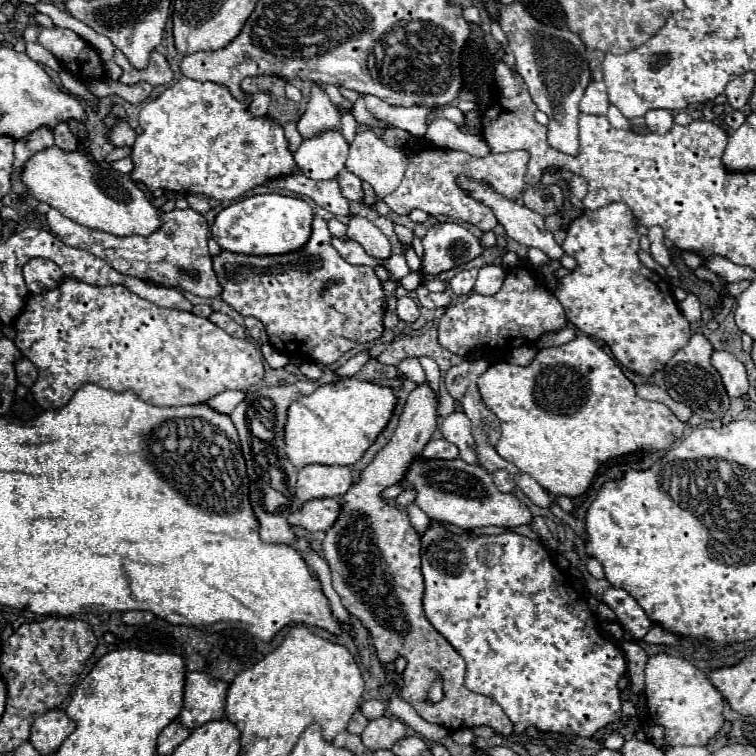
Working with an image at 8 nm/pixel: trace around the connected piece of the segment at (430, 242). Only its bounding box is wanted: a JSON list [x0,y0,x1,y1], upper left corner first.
[400,222,484,290]

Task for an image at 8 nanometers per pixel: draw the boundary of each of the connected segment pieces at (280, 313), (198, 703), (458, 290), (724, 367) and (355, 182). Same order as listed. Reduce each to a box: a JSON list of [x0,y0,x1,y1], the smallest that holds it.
[[212,216,386,366],[180,672,228,730],[448,268,478,294],[712,350,750,398],[340,168,364,202]]

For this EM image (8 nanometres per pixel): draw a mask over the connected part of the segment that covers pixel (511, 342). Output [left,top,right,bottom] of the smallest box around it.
[438,270,566,356]

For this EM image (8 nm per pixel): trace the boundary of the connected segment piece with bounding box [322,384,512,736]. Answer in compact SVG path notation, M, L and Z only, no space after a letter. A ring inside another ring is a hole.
M428 384L418 386L408 396L390 442L360 472L360 480L342 496L340 516L326 532L322 550L332 570L334 590L342 598L344 608L370 632L380 664L388 668L396 658L406 658L408 664L404 672L390 672L386 676L388 682L398 688L400 698L412 704L420 718L440 724L450 732L490 726L508 736L512 734L512 722L504 710L492 698L470 692L464 686L464 658L426 620L422 608L424 582L420 574L420 534L410 524L406 510L388 504L382 496L388 486L404 482L412 462L422 454L422 448L432 438L438 416L436 408L438 402ZM438 678L442 678L444 698L440 702L428 702L428 690Z

